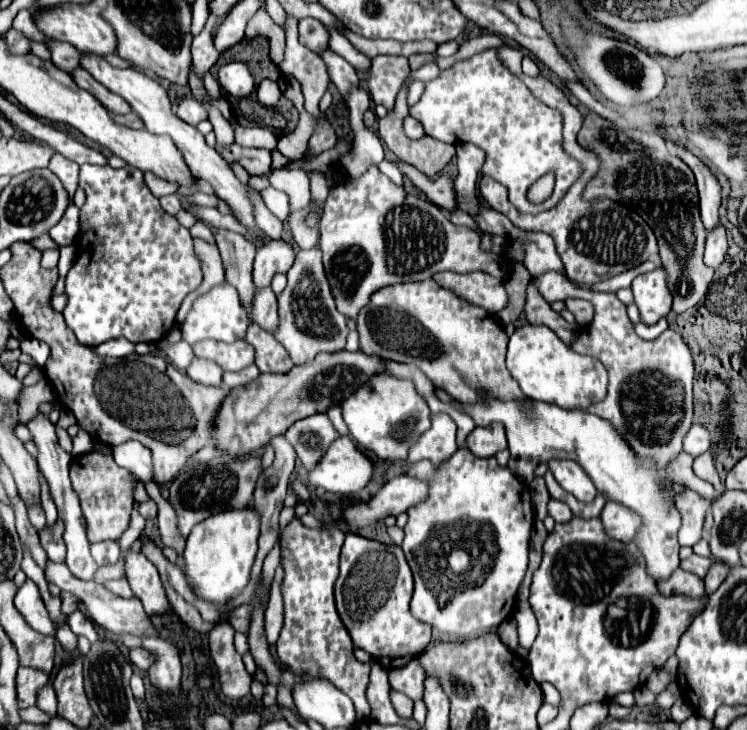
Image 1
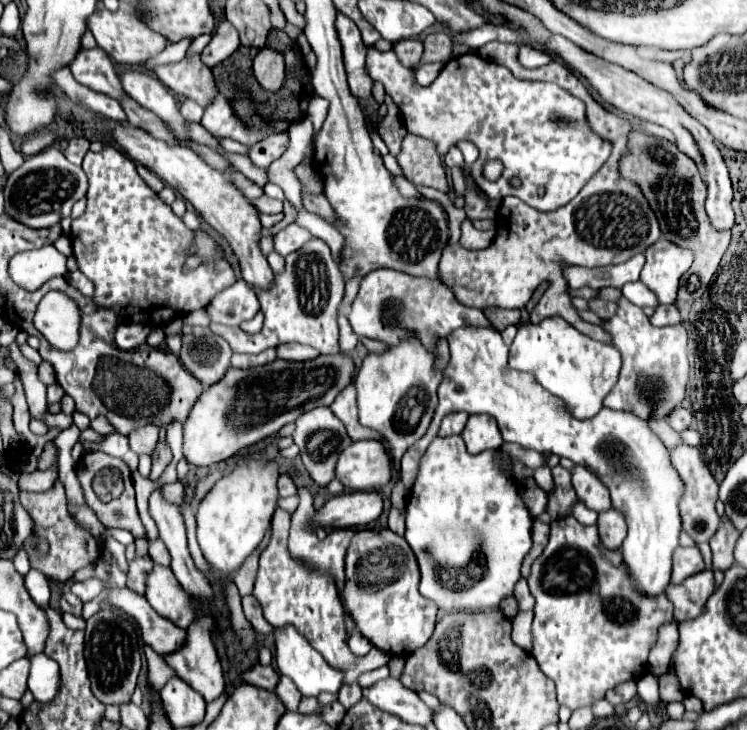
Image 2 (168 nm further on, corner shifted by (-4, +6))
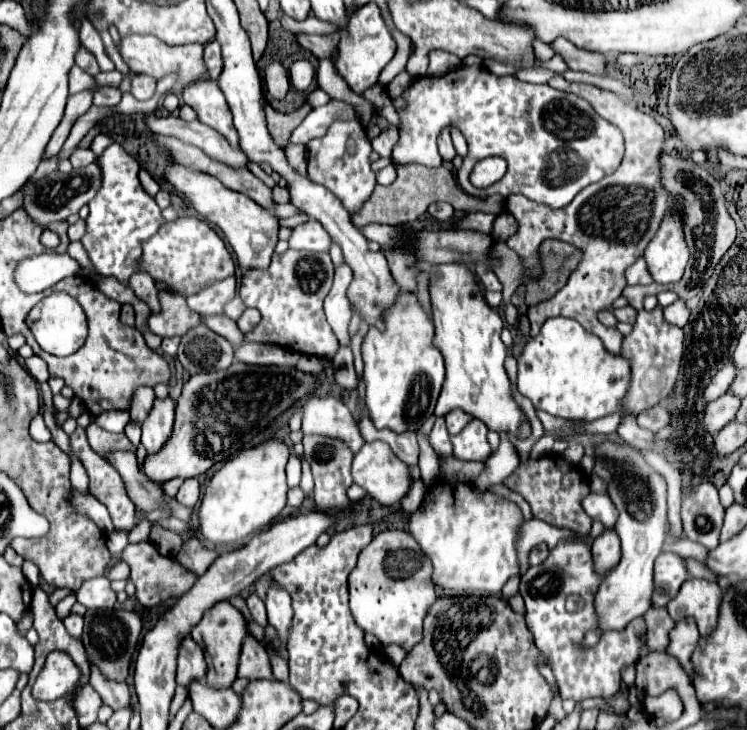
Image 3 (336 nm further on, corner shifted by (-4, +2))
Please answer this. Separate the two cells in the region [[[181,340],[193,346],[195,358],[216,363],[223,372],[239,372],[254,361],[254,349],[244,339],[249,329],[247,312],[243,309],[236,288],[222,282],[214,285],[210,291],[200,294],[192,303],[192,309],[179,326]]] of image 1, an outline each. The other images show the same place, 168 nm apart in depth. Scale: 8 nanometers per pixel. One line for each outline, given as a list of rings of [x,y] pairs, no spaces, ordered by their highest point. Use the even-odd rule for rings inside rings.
[[[222,282],[214,285],[210,291],[200,294],[192,303],[192,309],[188,311],[188,315],[186,315],[179,328],[181,340],[186,341],[190,346],[195,346],[198,342],[204,342],[205,339],[232,344],[238,339],[244,339],[244,335],[249,329],[249,320],[236,288]]]
[[[205,339],[193,346],[195,358],[210,360],[216,363],[223,372],[239,372],[254,361],[254,349],[246,341],[223,343]]]

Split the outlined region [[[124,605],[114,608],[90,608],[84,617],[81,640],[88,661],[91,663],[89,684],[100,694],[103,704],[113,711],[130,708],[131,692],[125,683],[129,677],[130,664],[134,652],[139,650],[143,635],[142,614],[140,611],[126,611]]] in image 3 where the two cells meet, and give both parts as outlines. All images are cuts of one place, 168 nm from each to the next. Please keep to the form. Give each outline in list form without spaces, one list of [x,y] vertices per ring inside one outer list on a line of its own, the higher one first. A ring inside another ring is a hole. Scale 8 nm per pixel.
[[[124,605],[114,608],[90,608],[84,617],[84,628],[81,640],[88,661],[97,667],[106,680],[126,682],[130,673],[130,664],[134,652],[139,650],[143,635],[142,614],[140,611],[126,611]]]
[[[91,666],[89,684],[100,694],[103,704],[113,711],[121,708],[130,708],[132,705],[131,692],[125,682],[108,681],[101,675],[97,667]]]

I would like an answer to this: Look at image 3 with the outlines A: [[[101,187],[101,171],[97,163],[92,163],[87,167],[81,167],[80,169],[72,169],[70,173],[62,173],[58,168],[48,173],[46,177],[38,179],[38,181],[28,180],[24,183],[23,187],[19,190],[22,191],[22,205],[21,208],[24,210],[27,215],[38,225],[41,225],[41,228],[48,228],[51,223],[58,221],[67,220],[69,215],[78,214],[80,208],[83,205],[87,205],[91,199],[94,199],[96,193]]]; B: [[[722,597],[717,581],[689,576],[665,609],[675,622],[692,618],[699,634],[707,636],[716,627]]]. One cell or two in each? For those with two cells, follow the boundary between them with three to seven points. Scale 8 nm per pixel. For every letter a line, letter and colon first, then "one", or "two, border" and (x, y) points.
A: one
B: one

